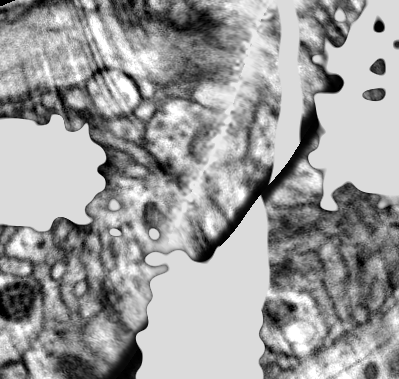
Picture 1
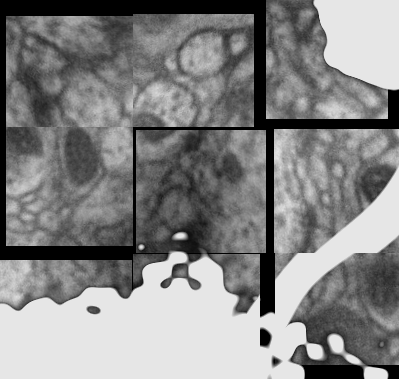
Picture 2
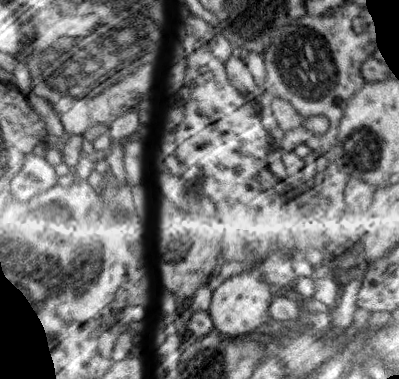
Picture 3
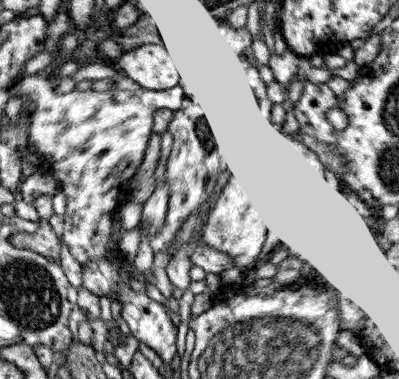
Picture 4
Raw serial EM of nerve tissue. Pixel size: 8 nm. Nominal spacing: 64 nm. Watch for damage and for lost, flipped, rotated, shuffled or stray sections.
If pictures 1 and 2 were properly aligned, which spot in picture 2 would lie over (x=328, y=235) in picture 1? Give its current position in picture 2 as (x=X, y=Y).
(x=94, y=277)

